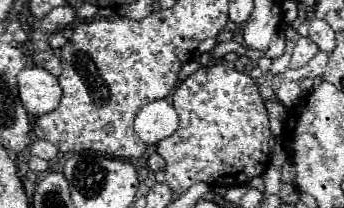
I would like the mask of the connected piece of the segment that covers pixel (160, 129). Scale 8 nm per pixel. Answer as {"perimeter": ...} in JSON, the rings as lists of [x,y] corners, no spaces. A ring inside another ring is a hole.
{"perimeter":[[[167,100],[145,104],[135,116],[133,130],[145,144],[157,144],[177,130],[175,108]]]}

